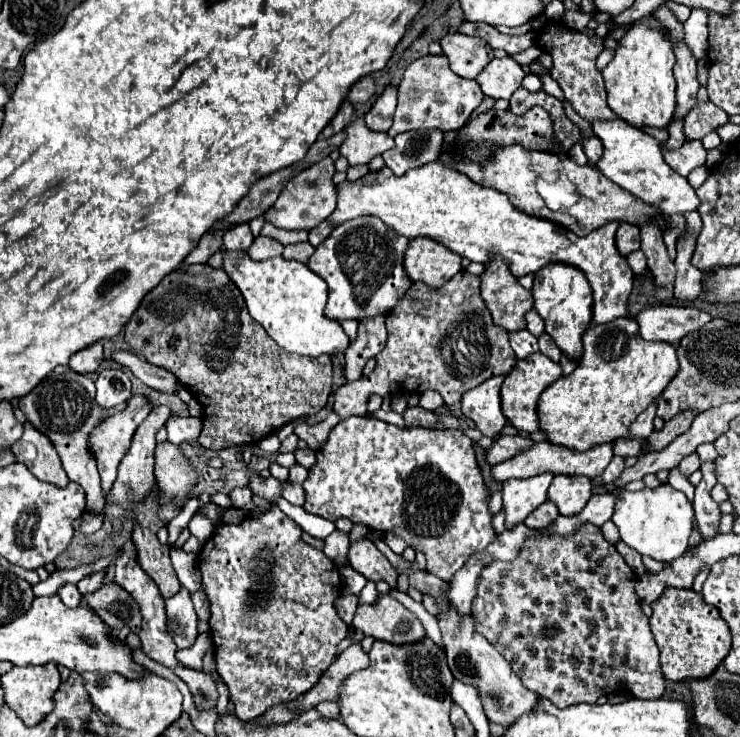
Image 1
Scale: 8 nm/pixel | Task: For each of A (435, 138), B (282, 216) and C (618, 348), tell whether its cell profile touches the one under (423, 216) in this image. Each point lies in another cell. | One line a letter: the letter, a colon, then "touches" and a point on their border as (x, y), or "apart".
A: touches (410, 169)
B: touches (337, 202)
C: touches (611, 320)

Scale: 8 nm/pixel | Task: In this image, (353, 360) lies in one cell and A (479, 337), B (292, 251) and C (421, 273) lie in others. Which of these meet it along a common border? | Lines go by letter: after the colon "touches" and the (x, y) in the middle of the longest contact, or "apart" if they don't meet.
A: touches (387, 336)
B: apart
C: apart

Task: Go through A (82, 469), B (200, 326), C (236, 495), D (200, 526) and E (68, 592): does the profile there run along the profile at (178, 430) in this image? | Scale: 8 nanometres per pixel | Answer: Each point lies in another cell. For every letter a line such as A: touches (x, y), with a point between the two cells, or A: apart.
A: apart
B: touches (201, 428)
C: apart
D: apart
E: apart

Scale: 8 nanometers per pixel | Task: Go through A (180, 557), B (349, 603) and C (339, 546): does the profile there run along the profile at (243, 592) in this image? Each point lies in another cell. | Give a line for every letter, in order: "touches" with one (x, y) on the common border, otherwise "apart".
A: touches (198, 569)
B: touches (336, 610)
C: touches (330, 559)

